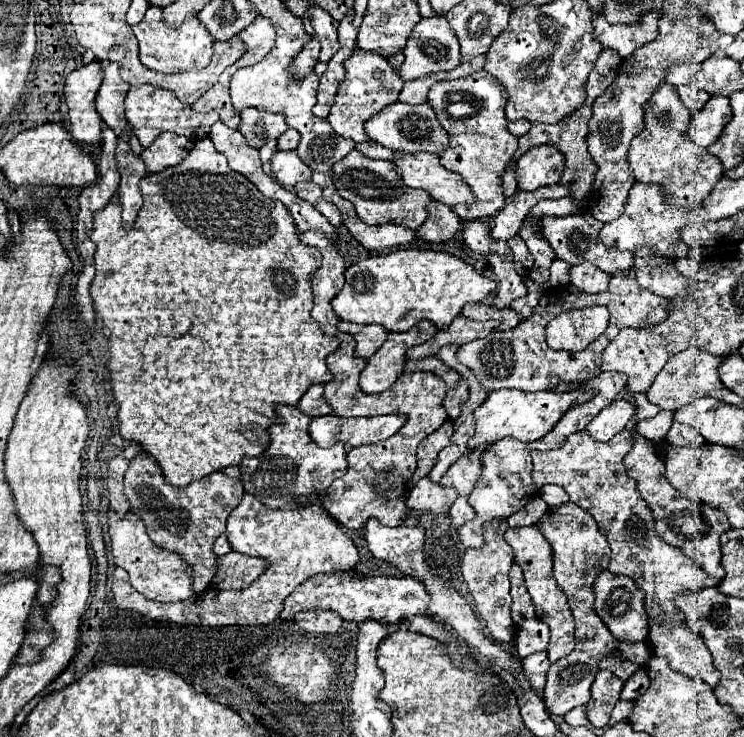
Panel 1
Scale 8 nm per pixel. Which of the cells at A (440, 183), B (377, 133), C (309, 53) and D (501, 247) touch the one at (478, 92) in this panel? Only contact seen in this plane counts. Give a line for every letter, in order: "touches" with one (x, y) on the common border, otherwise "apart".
A: touches (462, 180)
B: touches (440, 126)
C: apart
D: touches (476, 218)

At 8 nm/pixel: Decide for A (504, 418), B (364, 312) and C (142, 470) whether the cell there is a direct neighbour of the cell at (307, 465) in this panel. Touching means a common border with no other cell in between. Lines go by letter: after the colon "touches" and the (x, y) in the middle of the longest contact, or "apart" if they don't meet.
A: apart
B: apart
C: touches (242, 484)

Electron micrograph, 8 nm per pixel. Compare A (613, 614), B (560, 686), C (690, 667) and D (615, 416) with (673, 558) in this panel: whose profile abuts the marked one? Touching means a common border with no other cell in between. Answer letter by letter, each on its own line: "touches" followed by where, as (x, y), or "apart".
A: touches (637, 585)
B: touches (597, 527)
C: touches (660, 621)
D: touches (605, 440)

